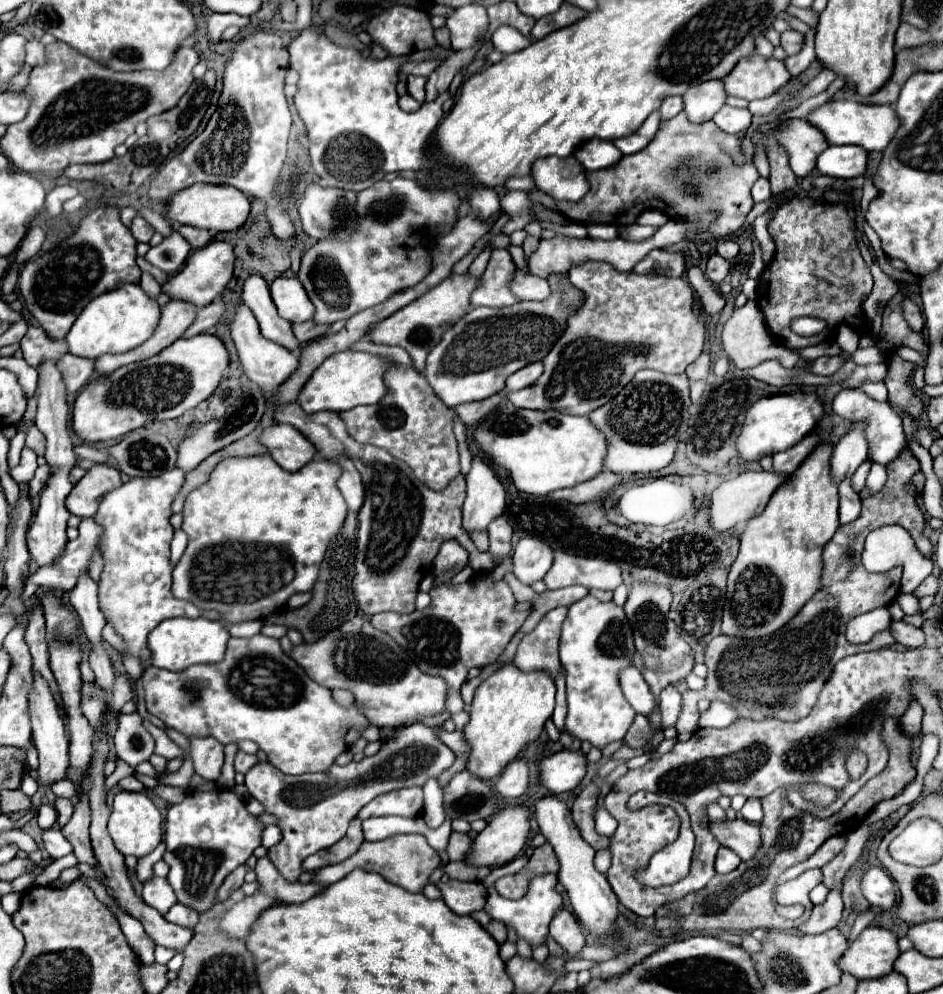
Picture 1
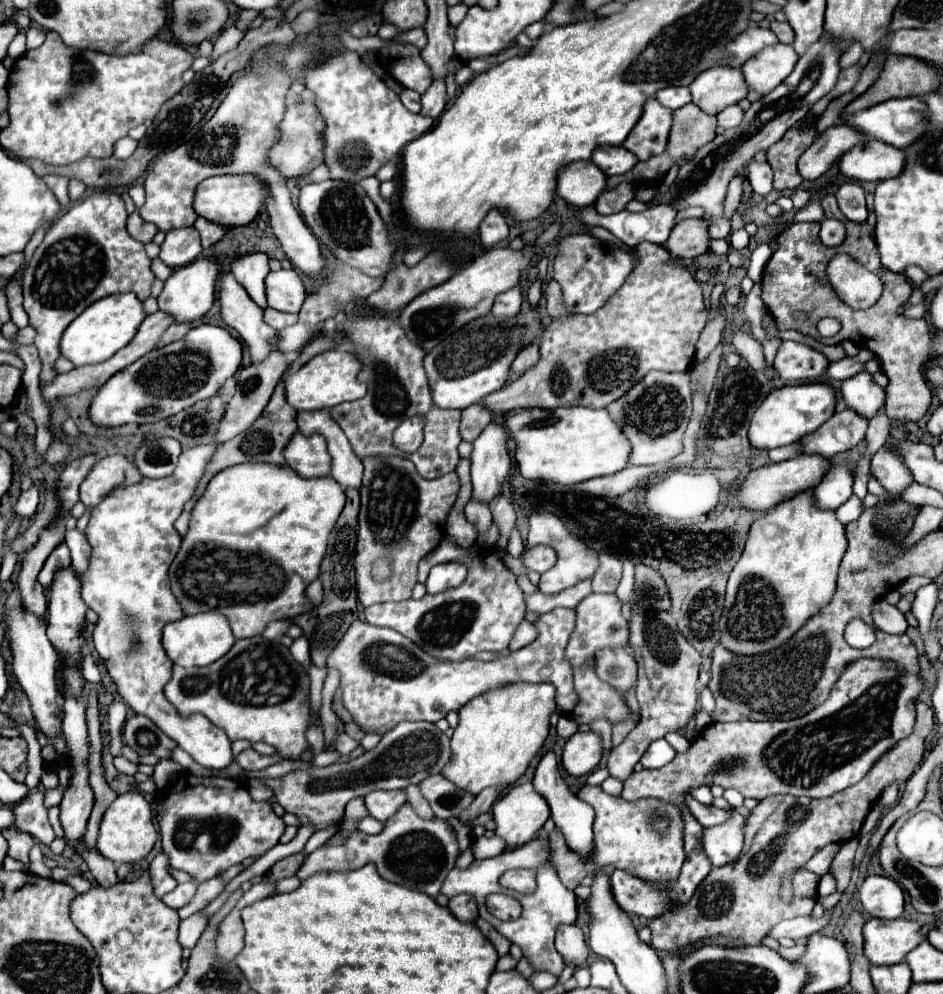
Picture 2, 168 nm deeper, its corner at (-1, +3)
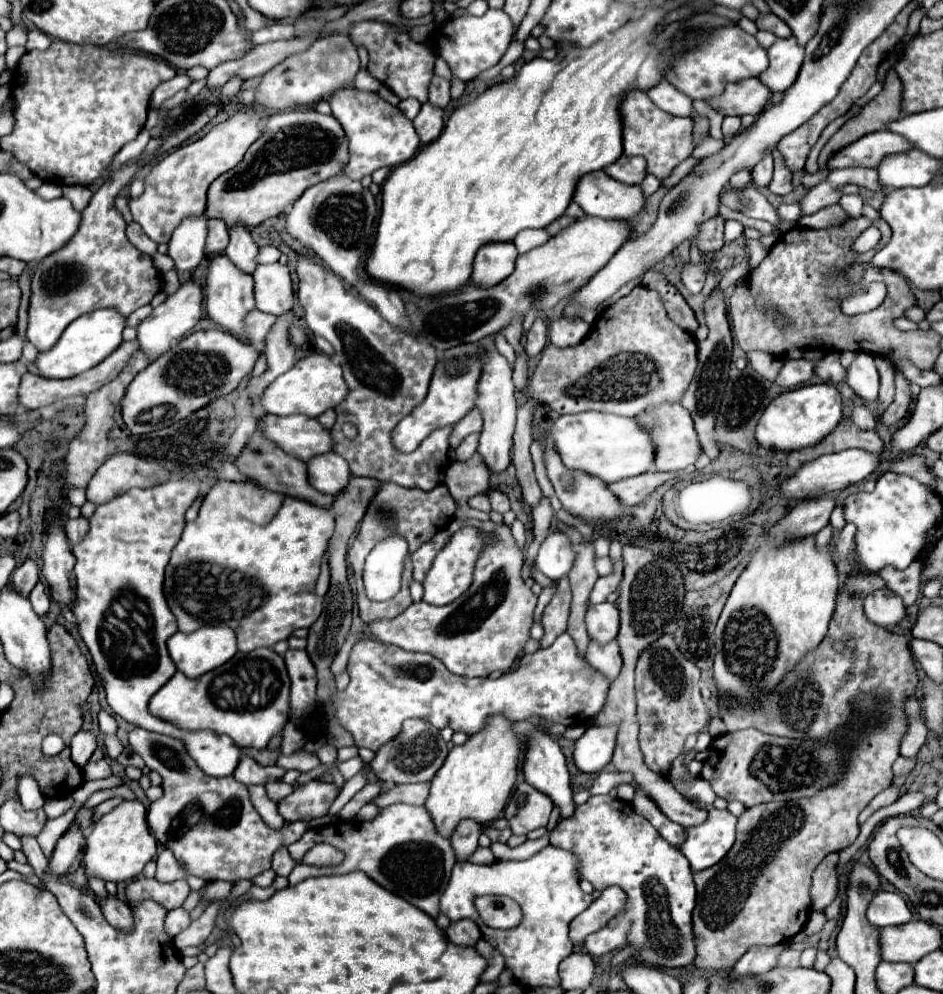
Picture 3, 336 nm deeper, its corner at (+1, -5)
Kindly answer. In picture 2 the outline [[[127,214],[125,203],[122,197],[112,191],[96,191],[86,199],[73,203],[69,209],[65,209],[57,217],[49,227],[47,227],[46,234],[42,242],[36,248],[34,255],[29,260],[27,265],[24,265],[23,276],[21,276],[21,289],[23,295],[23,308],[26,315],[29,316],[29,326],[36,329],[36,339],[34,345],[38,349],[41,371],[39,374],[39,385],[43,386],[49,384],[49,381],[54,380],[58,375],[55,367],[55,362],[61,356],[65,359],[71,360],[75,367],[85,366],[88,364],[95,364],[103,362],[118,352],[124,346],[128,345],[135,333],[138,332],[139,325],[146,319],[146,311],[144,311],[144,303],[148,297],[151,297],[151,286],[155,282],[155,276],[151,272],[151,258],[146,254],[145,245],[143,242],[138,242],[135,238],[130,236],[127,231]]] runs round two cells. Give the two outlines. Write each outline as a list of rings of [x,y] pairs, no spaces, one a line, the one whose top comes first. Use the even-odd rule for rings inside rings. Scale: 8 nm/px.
[[[96,191],[91,196],[88,196],[86,199],[77,201],[73,203],[69,209],[65,209],[57,217],[57,220],[54,221],[49,227],[47,227],[46,234],[42,242],[36,248],[34,255],[29,260],[27,265],[24,265],[23,276],[21,276],[21,289],[23,295],[23,308],[26,312],[26,315],[29,316],[29,326],[33,326],[36,329],[36,339],[34,345],[38,349],[41,371],[39,374],[39,385],[43,386],[49,384],[49,381],[54,380],[56,375],[58,375],[57,369],[55,367],[55,362],[60,358],[60,342],[62,335],[66,328],[69,327],[69,324],[74,321],[79,314],[82,314],[82,311],[85,308],[89,308],[90,304],[96,302],[96,300],[101,300],[104,297],[110,295],[117,295],[119,293],[131,293],[134,292],[134,295],[141,301],[146,301],[148,297],[151,297],[151,286],[155,282],[155,276],[151,272],[151,258],[146,254],[145,245],[143,242],[138,242],[135,238],[130,236],[130,233],[127,231],[127,219],[129,214],[127,214],[125,203],[122,201],[122,197],[118,194],[115,194],[112,191]]]
[[[134,292],[96,300],[66,328],[60,342],[61,356],[71,360],[75,367],[103,362],[132,341],[146,315],[143,301]]]

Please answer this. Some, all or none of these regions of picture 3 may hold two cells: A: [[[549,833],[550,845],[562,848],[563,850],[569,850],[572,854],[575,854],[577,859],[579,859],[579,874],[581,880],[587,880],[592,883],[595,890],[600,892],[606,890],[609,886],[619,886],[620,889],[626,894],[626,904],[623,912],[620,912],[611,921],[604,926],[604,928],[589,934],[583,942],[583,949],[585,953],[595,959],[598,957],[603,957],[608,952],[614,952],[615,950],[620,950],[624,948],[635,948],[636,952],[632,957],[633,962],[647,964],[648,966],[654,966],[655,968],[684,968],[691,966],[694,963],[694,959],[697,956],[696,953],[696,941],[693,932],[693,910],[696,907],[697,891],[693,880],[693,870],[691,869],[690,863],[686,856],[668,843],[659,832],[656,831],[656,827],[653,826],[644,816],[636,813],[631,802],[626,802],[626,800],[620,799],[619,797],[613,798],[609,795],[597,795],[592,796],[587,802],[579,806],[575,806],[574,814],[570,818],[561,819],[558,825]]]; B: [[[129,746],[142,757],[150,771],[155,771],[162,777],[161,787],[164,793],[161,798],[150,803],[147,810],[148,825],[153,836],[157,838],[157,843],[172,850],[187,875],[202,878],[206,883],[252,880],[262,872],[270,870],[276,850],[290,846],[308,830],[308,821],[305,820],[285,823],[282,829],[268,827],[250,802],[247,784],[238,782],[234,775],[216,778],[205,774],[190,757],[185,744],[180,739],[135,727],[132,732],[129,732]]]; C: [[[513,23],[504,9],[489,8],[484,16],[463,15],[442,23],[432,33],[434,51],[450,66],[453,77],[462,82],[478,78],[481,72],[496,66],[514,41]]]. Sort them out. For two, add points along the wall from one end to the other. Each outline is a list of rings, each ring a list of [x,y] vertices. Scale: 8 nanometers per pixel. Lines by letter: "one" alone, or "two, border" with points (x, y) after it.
A: one
B: one
C: one

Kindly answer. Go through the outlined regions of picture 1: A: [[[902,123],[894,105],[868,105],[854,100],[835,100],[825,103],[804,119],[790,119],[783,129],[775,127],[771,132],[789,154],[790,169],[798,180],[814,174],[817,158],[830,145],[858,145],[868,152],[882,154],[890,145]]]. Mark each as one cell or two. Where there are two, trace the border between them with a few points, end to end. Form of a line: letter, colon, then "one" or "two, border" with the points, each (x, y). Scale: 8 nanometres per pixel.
A: two, border (805, 119), (814, 124), (830, 144)

